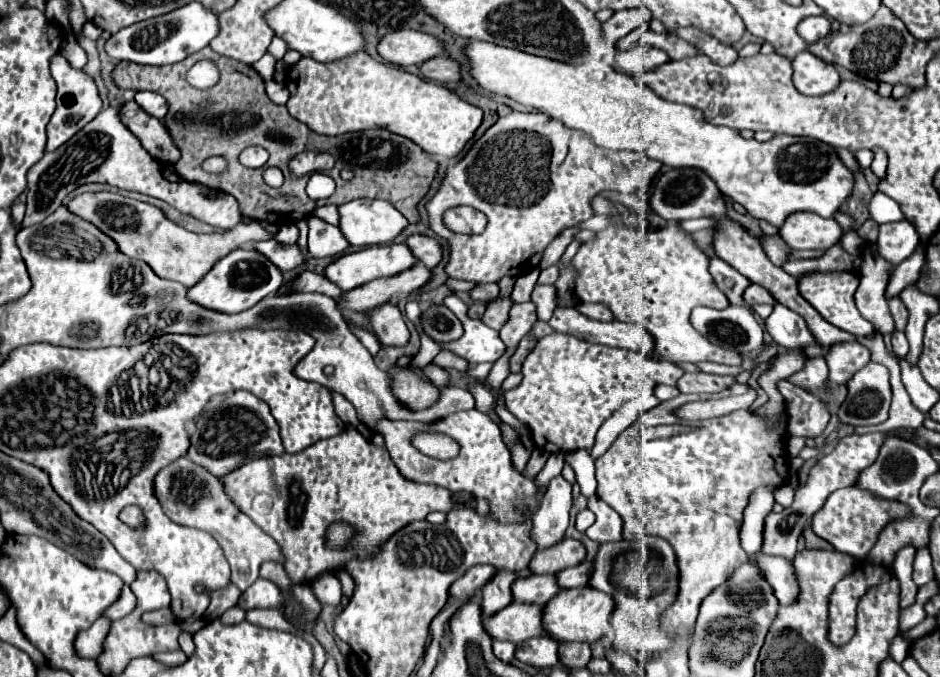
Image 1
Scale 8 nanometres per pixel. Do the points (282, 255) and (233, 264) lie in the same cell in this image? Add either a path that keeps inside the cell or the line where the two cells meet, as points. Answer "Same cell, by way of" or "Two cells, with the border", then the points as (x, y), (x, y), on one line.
Two cells, with the border (251, 248), (259, 252), (259, 254), (265, 255), (265, 258), (268, 258), (274, 265), (277, 265), (278, 269), (282, 273)

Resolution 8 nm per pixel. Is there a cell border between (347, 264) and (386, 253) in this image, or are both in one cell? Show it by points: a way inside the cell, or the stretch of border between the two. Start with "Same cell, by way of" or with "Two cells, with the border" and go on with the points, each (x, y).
Same cell, by way of (369, 262)

